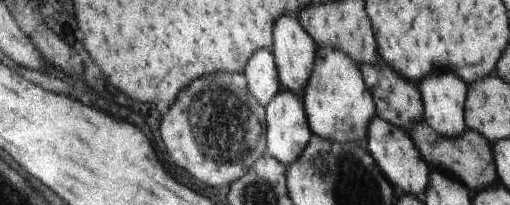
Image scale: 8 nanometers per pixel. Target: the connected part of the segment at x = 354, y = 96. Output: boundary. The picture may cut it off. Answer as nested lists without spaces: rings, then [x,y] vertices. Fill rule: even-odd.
[[[319,49],[301,98],[313,135],[336,143],[365,142],[370,123],[375,117],[375,105],[370,91],[366,89],[359,65],[349,55],[336,49]],[[348,120],[352,121],[351,126],[346,125]]]

